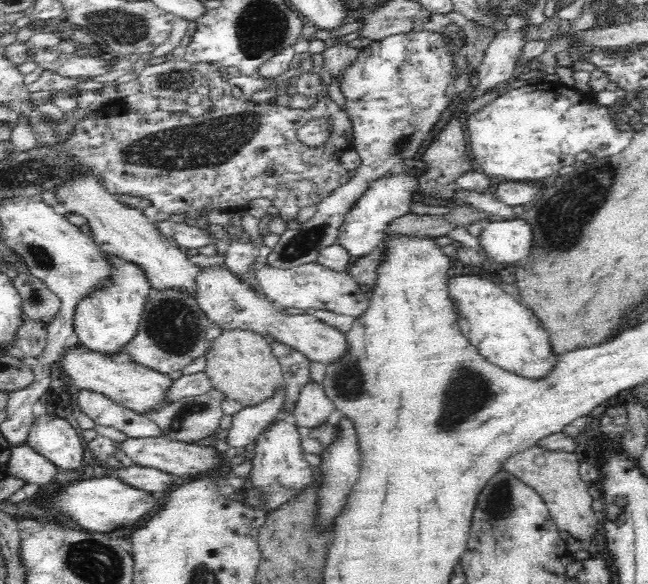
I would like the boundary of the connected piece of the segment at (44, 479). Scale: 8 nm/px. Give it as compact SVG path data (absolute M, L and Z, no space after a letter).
M27 442L10 446L8 458L8 476L26 480L29 488L48 487L57 480L58 468L30 447Z

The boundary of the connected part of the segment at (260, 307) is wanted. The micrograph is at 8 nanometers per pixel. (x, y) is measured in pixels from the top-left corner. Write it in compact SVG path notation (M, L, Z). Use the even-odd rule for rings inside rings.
M226 267L201 268L195 276L195 299L212 322L226 330L250 330L270 342L279 342L307 356L310 360L328 364L340 358L346 350L345 333L318 320L310 314L288 314L284 307L270 300L262 292L252 289L248 282Z

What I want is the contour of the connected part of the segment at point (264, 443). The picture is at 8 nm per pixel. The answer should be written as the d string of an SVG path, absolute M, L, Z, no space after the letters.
M274 420L266 430L262 431L254 444L252 458L252 471L249 473L252 485L265 494L269 500L269 509L276 510L285 504L295 494L301 493L310 484L313 468L304 459L304 450L301 446L298 425L290 424L286 420Z

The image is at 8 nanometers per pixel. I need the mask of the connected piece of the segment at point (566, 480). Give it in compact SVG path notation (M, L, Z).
M532 446L510 456L502 464L502 472L510 474L518 481L530 487L535 494L546 503L550 517L559 531L570 532L577 540L589 544L596 534L597 518L592 511L594 499L588 493L587 483L581 480L579 474L580 460L575 453L547 450L545 447Z

